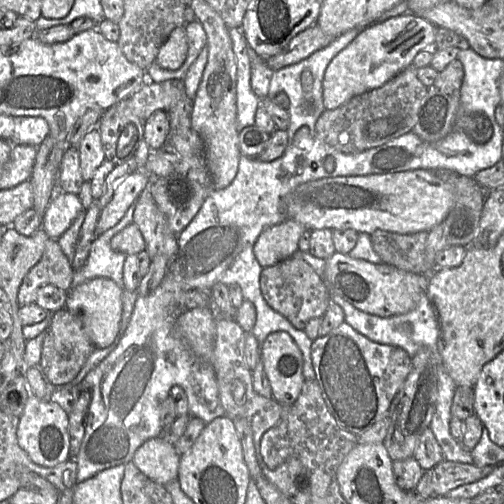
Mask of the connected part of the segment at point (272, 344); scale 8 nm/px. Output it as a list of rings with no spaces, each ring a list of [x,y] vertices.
[[[276,331],[265,339],[260,355],[272,389],[272,398],[290,407],[299,397],[305,382],[300,348],[287,332]]]

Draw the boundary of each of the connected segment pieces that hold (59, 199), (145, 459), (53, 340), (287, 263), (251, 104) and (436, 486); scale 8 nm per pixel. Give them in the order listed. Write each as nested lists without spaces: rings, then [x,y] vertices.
[[[57,192],[50,199],[43,214],[41,229],[49,238],[60,238],[82,210],[83,205],[78,195]]]
[[[158,437],[146,440],[132,458],[143,474],[161,485],[177,479],[179,461],[180,455],[174,445]]]
[[[66,307],[52,315],[42,344],[40,367],[53,385],[69,385],[78,375],[95,345],[87,336],[82,321]]]
[[[289,257],[273,266],[263,268],[260,289],[268,305],[299,330],[304,330],[311,319],[322,318],[332,302],[324,279],[300,257]]]
[[[241,29],[230,31],[237,68],[236,107],[237,128],[240,131],[255,124],[255,115],[261,100],[251,87],[250,58],[247,41]]]
[[[445,459],[431,469],[433,496],[445,497],[452,489],[486,477],[496,466],[475,466]]]

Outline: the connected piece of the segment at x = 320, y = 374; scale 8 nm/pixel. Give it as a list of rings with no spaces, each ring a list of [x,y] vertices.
[[[346,322],[313,341],[311,358],[316,381],[329,412],[341,429],[357,437],[388,415],[390,404],[408,377],[412,364],[411,357],[404,349],[374,342]]]

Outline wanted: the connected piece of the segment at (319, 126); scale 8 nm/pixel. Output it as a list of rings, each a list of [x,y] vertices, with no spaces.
[[[411,64],[383,86],[354,96],[333,110],[325,110],[316,122],[316,133],[324,143],[345,154],[358,154],[381,146],[410,132],[418,117],[426,87]]]

